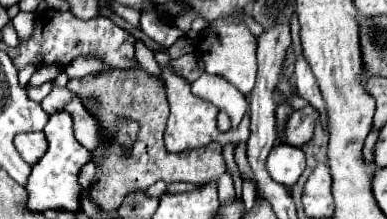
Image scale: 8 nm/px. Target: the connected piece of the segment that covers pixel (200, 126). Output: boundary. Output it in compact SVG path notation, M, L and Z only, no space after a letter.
M159 49L155 51L155 61L161 69L161 75L165 79L167 85L167 97L169 97L169 105L171 105L171 115L167 119L167 129L165 129L165 147L173 153L177 151L187 151L187 149L197 149L197 147L205 147L209 143L217 142L224 146L227 143L238 143L247 141L250 135L250 116L247 111L242 122L237 129L221 132L217 129L217 107L201 97L195 97L191 93L191 83L187 83L187 79L183 79L181 75L175 73L175 69L171 67L171 57L167 51Z

